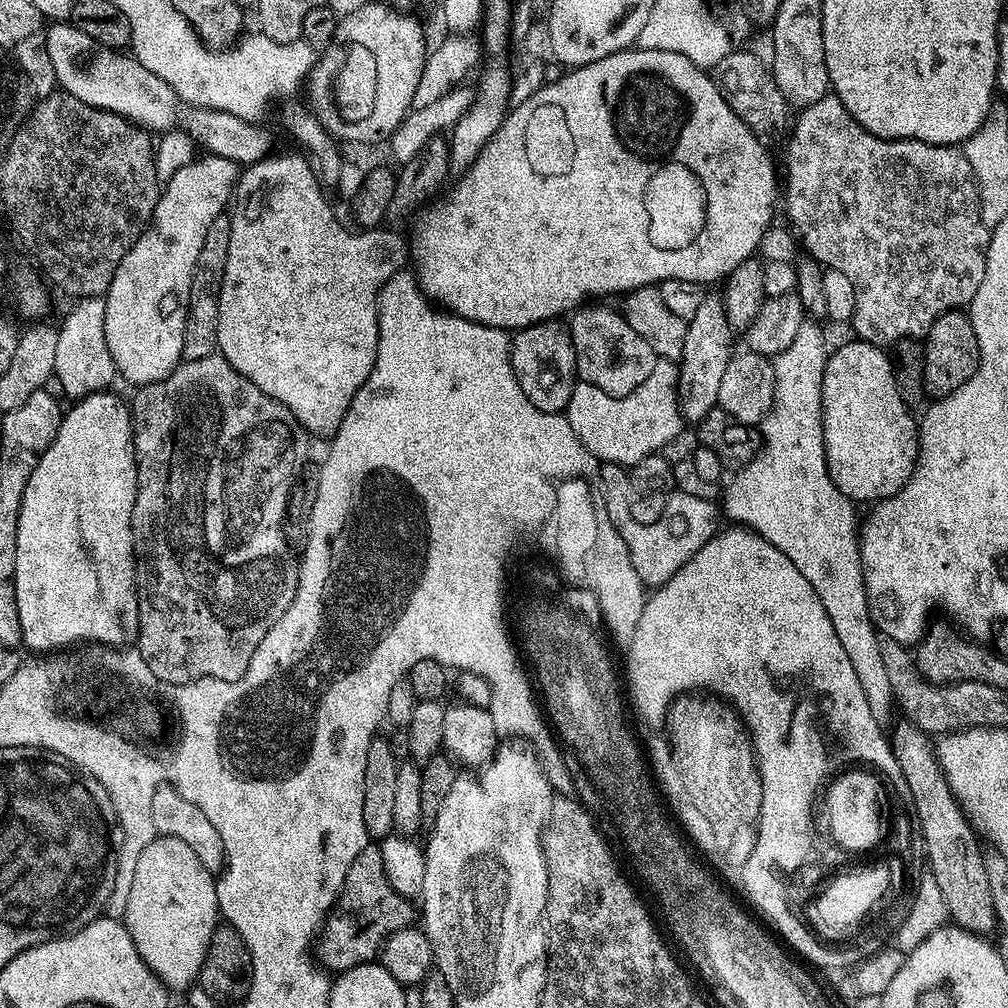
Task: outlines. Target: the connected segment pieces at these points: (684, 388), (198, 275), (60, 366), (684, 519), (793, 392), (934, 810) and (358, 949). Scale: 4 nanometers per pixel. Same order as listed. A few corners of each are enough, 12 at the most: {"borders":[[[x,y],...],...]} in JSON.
{"borders":[[[706,294],[680,351],[676,405],[692,426],[718,405],[734,354],[724,301]],[[231,215],[206,226],[182,338],[184,360],[218,352],[218,289]],[[104,296],[58,324],[54,380],[71,398],[117,379]],[[601,463],[598,484],[655,590],[721,527],[711,500],[677,490],[657,520],[628,512],[625,465]],[[816,322],[772,360],[729,521],[814,586],[881,722],[894,708],[857,505],[828,473]],[[890,728],[926,864],[968,932],[998,928],[981,837],[933,737]],[[379,843],[346,870],[315,941],[332,974],[375,961],[413,923]]]}

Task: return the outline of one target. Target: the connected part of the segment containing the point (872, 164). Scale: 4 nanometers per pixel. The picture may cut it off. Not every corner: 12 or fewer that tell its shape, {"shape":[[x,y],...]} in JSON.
{"shape":[[829,94],[788,140],[787,219],[854,284],[861,340],[923,337],[986,274],[963,147]]}

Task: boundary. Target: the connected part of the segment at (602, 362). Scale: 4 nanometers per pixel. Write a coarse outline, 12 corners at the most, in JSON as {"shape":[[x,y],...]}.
{"shape":[[617,309],[570,316],[579,379],[630,394],[658,359]]}

